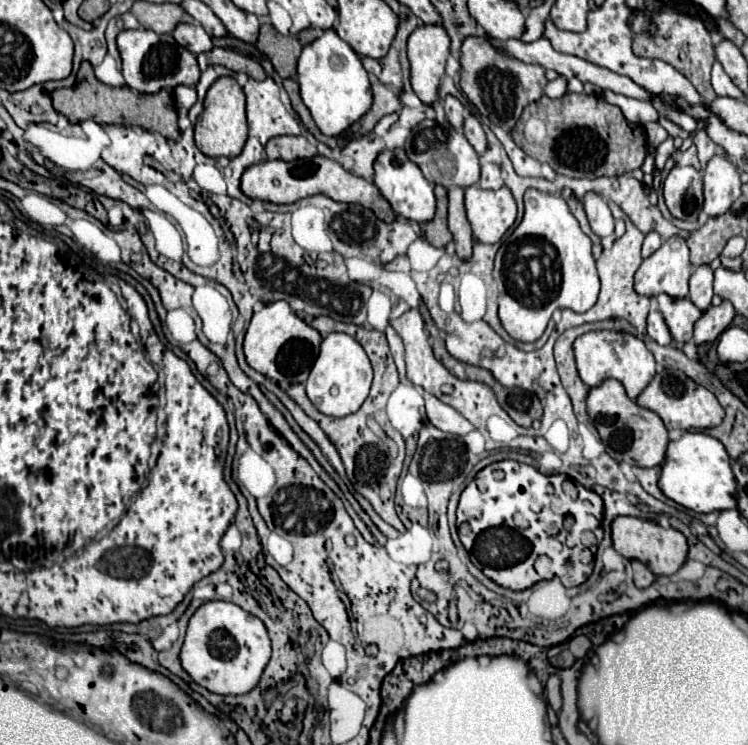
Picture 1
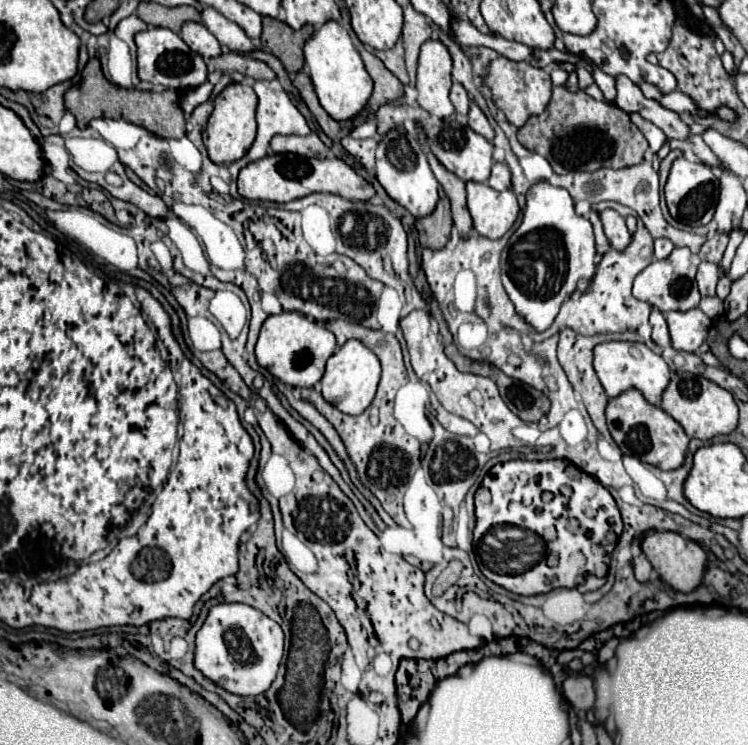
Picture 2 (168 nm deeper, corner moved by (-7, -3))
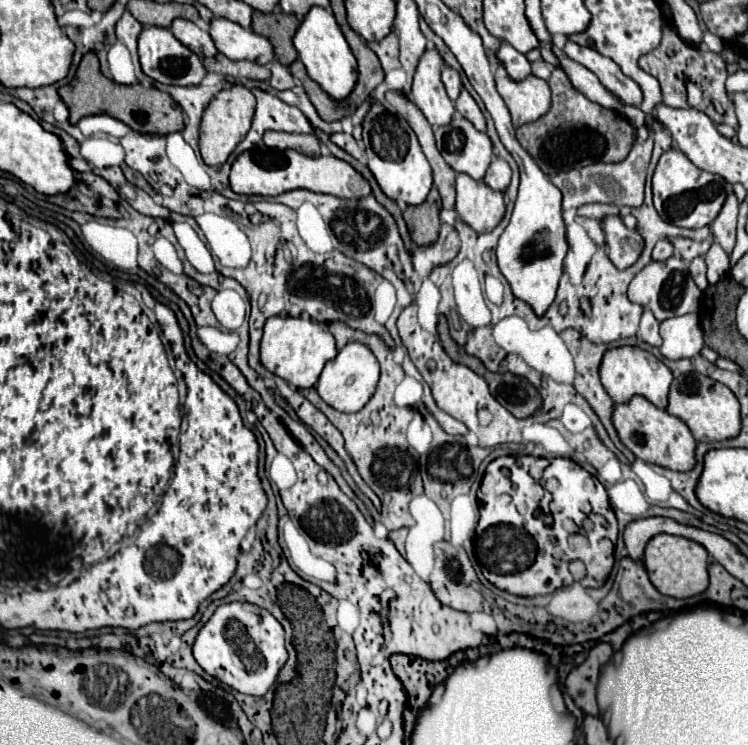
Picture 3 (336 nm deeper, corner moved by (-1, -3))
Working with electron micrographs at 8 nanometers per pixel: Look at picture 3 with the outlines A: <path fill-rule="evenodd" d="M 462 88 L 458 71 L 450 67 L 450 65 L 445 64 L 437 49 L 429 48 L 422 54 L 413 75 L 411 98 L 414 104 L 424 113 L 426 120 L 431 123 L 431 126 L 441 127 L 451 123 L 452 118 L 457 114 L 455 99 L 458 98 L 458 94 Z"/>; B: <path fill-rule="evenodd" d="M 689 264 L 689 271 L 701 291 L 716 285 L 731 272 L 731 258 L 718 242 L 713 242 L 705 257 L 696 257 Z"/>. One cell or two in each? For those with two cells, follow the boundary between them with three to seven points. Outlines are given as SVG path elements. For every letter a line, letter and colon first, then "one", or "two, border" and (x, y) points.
A: two, border (444, 63), (440, 70), (441, 82), (447, 96), (454, 102)
B: two, border (705, 257), (706, 280), (709, 284)

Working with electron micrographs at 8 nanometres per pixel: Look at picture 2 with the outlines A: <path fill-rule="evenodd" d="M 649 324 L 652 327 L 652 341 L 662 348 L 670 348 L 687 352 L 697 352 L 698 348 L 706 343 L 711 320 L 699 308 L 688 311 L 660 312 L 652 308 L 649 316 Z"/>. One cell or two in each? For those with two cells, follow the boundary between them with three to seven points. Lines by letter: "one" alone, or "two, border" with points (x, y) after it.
A: two, border (665, 312), (665, 321), (672, 345)

